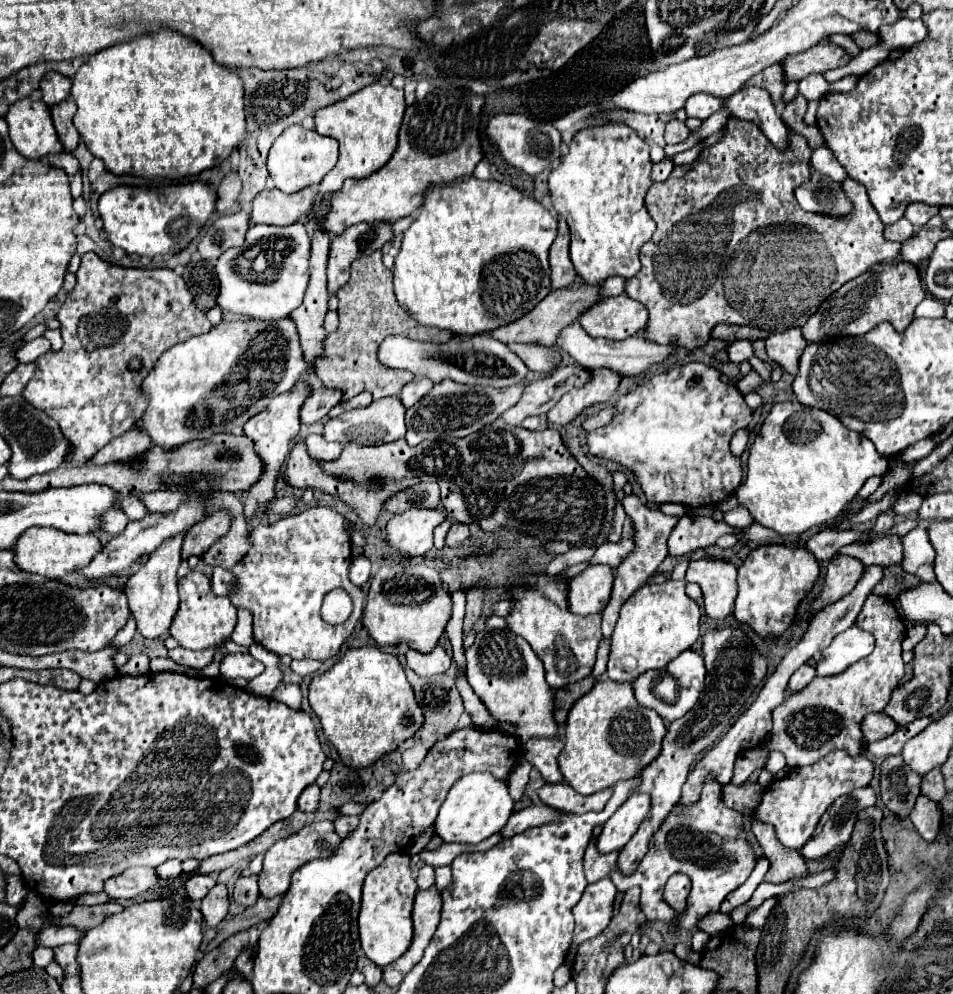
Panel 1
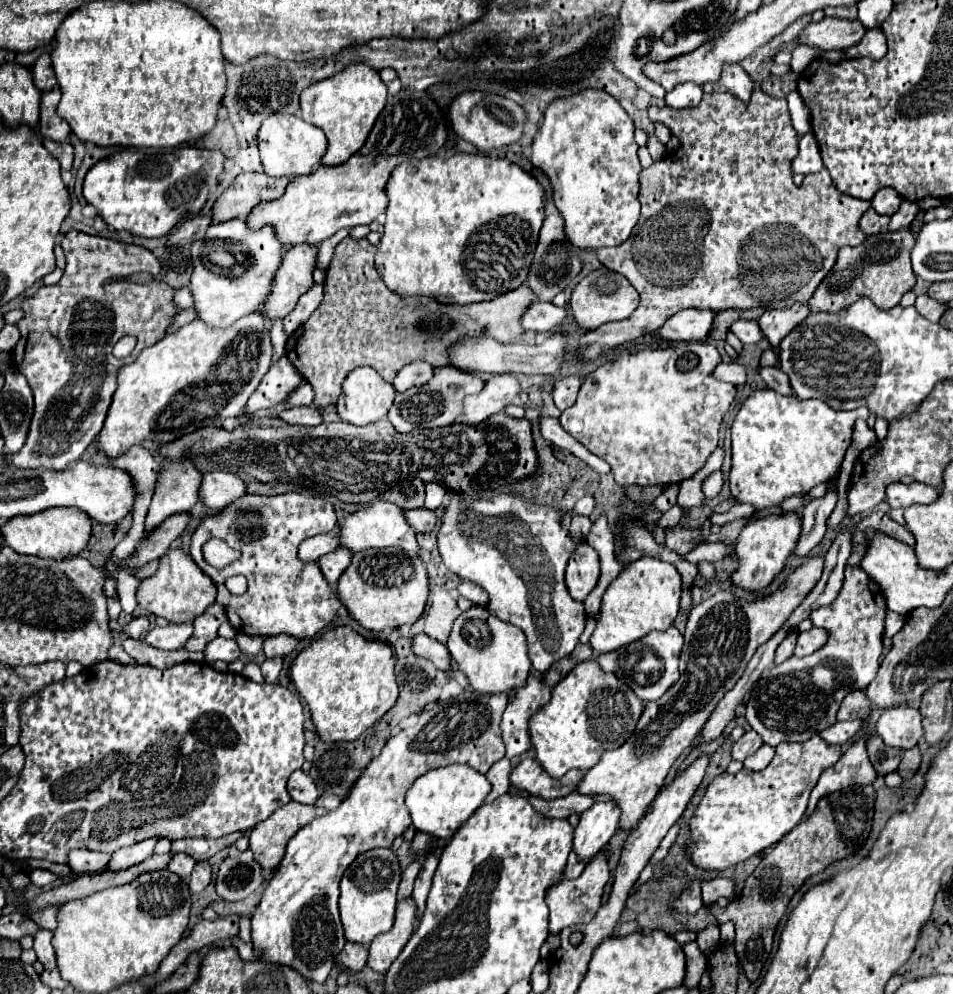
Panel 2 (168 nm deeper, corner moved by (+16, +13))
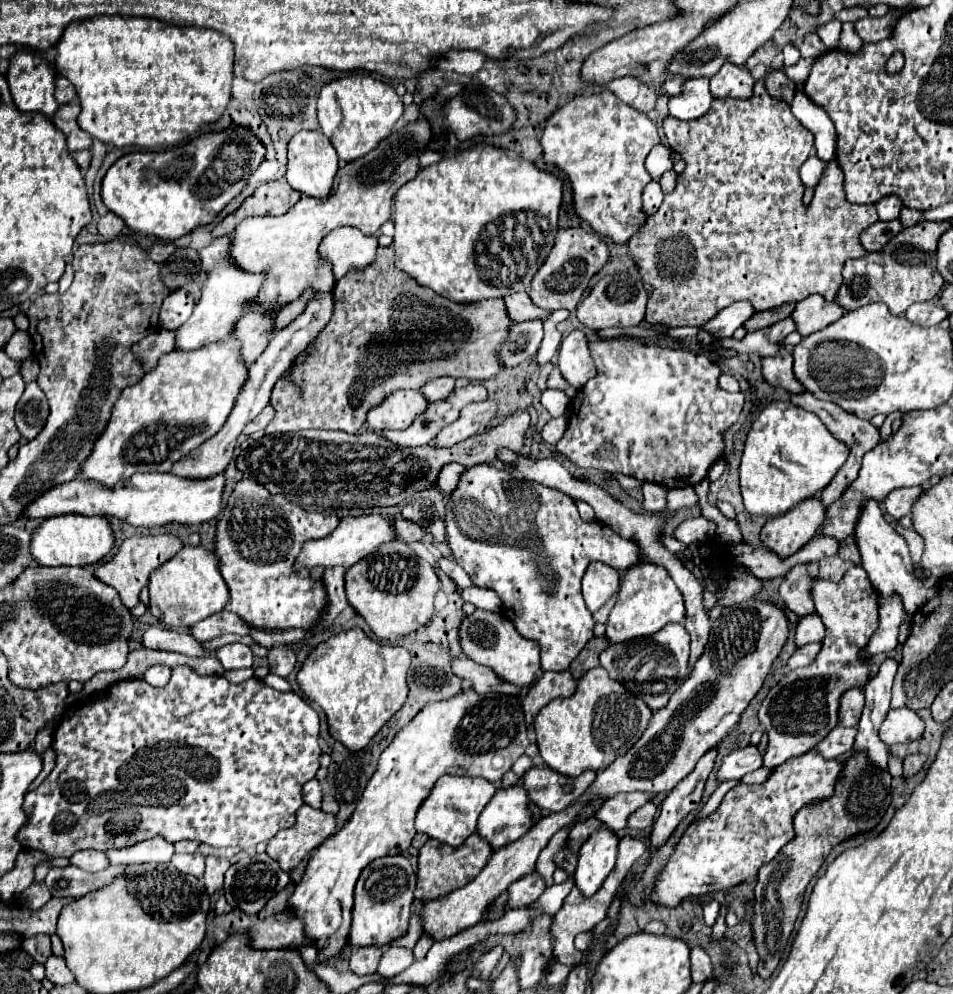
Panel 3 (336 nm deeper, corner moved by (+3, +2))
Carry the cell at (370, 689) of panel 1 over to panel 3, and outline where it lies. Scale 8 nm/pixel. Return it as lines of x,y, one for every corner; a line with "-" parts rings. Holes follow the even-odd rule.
353,628
349,632
341,632
337,636
331,636
327,642
319,644
303,662
297,682
307,698
317,702
329,724
329,734
341,742
347,750
363,750
371,738
389,722
389,718
407,702
407,670
411,666
411,654
401,646
383,646
371,638
365,636
361,628

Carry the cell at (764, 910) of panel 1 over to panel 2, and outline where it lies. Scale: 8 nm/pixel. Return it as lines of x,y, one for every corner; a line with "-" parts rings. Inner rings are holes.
716,877
702,883
704,905
712,905
718,897
734,897
734,881
728,877

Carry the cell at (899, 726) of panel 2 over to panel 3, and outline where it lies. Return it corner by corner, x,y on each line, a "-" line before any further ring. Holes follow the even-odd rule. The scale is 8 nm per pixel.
901,708
901,710
889,710
885,722
879,728
879,738
887,746
909,744
913,740
919,740
923,732
925,732
925,724
917,716
917,712
909,708

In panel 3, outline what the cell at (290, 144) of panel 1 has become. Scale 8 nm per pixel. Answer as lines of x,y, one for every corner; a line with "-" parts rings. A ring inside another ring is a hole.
301,130
297,132
289,144
287,144
287,184
305,194
305,196
313,196
313,198
325,198
325,194
329,194
331,186
333,186
333,178
337,174
339,168
339,158
335,148
331,146
329,138
325,138
321,132
307,132

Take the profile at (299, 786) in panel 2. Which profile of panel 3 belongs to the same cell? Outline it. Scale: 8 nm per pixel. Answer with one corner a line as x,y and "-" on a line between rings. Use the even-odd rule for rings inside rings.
309,780
309,782
303,786
303,800
305,800
305,804
309,804
311,808
321,808
323,790
321,790
321,784
319,784
317,780

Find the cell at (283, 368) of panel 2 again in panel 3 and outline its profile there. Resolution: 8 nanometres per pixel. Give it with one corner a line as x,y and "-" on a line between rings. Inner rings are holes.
269,404
269,406
265,406
265,410
253,420
253,422
249,422
247,426
245,426
245,434
253,434
253,432
257,432
257,430
263,430
271,420
273,420
273,416
275,416
275,410
273,410
273,406

